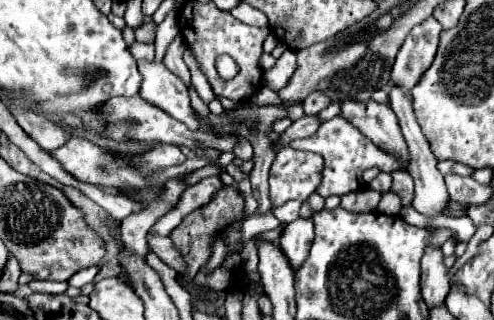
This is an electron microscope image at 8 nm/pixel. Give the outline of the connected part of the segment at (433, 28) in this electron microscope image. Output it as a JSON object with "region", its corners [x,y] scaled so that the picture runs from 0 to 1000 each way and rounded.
{"region":[[[877,53],[860,59],[860,72],[832,91],[816,147],[804,166],[804,184],[791,222],[796,259],[820,278],[832,278],[852,247],[852,234],[872,203],[885,166],[889,103],[893,103],[893,72],[885,72],[885,59]]]}

